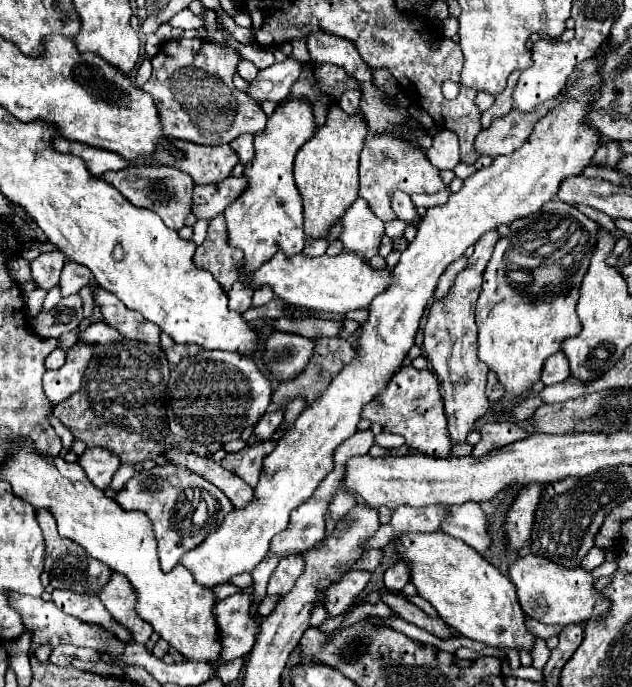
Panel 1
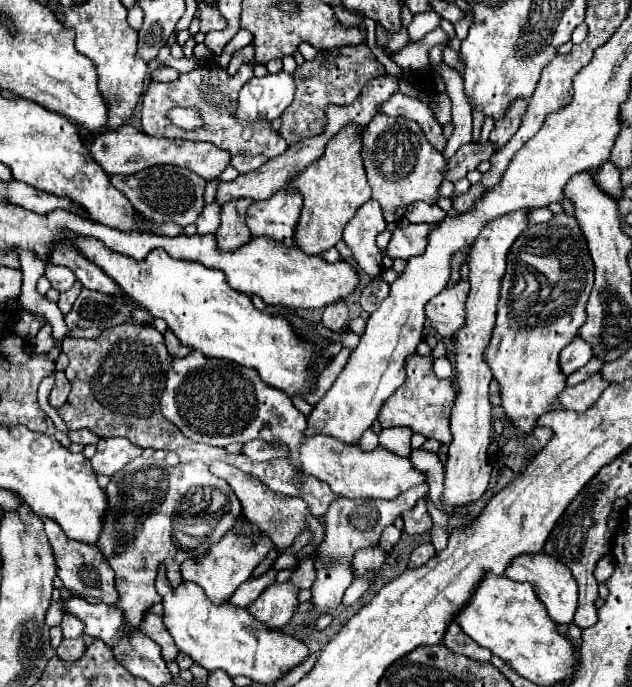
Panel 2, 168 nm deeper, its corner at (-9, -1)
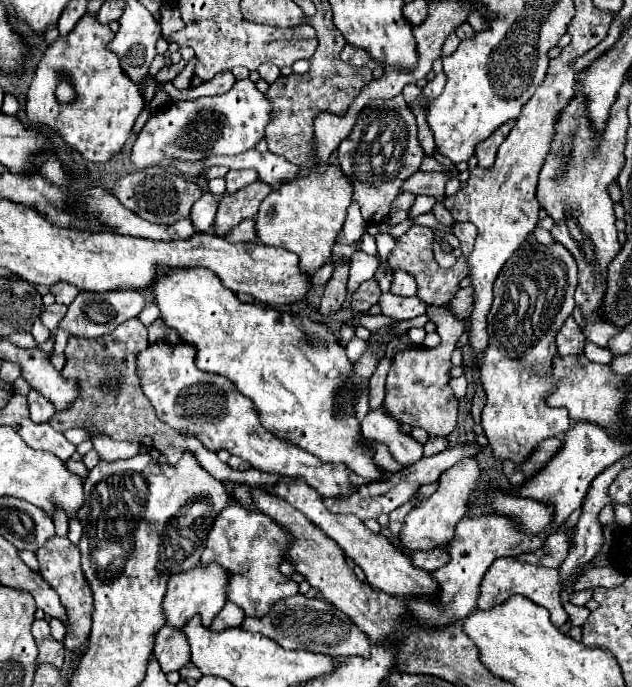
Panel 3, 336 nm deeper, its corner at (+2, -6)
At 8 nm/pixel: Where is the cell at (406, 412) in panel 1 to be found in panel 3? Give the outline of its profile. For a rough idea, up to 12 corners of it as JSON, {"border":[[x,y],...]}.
{"border":[[429,306],[441,344],[391,360],[385,408],[401,424],[449,436],[459,402],[451,352],[465,322]]}

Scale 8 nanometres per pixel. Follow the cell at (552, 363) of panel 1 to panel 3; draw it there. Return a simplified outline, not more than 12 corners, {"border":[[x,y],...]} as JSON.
{"border":[[569,316],[557,332],[561,356],[583,354],[585,334]]}

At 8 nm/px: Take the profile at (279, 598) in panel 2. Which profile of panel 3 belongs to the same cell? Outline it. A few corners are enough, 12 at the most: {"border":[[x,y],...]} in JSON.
{"border":[[231,504],[201,564],[229,568],[227,600],[247,616],[299,592],[279,572],[293,536]]}

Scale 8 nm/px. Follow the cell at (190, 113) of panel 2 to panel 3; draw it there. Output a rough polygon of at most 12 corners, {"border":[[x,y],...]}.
{"border":[[251,80],[153,112],[135,170],[241,154],[269,124]]}

